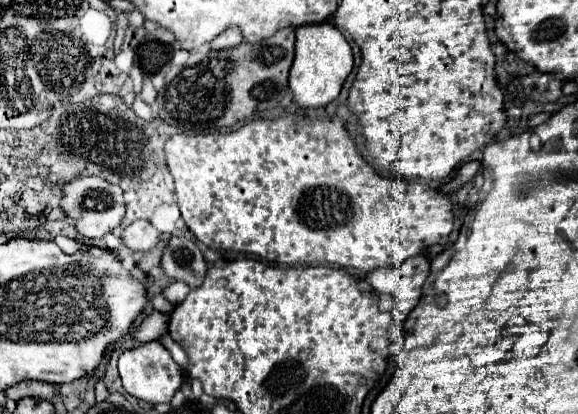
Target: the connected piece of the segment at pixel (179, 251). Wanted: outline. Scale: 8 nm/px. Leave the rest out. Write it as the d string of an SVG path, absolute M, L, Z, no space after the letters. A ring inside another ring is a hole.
M170 236L162 260L160 260L160 268L164 270L164 274L172 280L182 280L186 282L190 288L198 288L198 284L202 284L204 276L206 276L206 260L202 258L200 248L184 238L184 236Z

